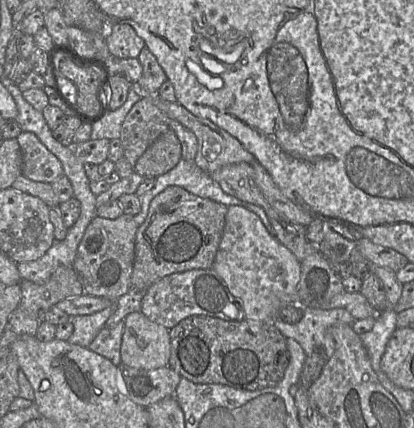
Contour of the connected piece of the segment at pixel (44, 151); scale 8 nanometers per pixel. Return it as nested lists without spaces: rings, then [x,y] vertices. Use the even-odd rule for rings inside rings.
[[[22,131],[16,138],[22,152],[22,174],[37,182],[52,183],[65,175],[60,160],[32,132]]]

